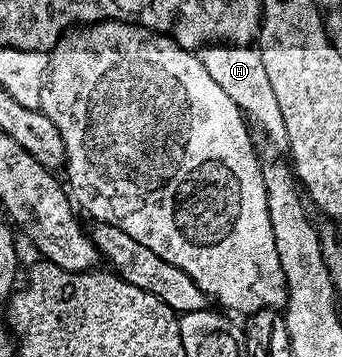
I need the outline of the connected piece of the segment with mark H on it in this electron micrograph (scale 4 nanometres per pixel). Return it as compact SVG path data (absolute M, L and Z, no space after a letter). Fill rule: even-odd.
M205 44L200 47L198 57L206 72L210 72L210 77L222 88L222 92L226 92L230 100L234 100L247 125L252 128L257 126L274 145L287 147L286 124L282 124L282 112L278 109L278 100L274 97L270 79L266 77L259 49L252 44Z

